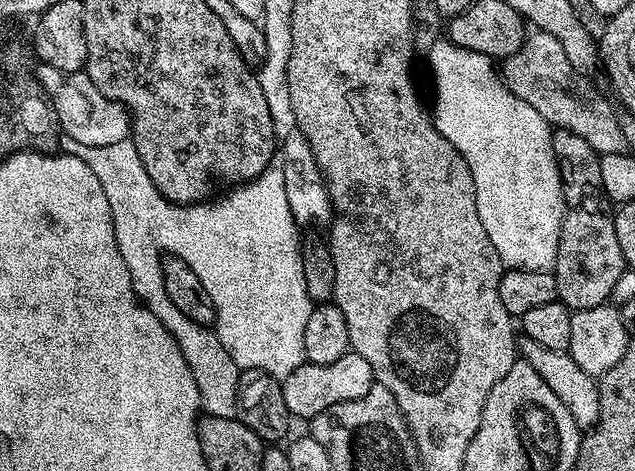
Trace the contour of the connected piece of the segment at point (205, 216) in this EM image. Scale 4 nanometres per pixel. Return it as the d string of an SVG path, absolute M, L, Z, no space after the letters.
M132 139L120 140L102 148L78 144L75 154L83 158L91 170L95 170L95 178L103 185L103 194L107 194L107 202L111 202L115 242L119 246L119 254L123 254L123 262L127 262L131 286L137 299L147 310L151 310L151 314L155 314L155 318L165 316L161 308L169 308L171 301L163 286L163 253L178 256L187 262L187 266L191 266L199 282L203 282L207 294L211 294L211 302L217 312L216 334L241 370L258 368L272 376L284 378L306 363L303 330L307 330L307 318L311 318L315 305L307 294L307 282L303 282L303 244L297 241L299 228L289 209L283 176L276 167L270 166L260 176L234 187L237 189L222 200L174 204L158 190L151 178L147 178L147 170L143 170L139 150L135 150Z

